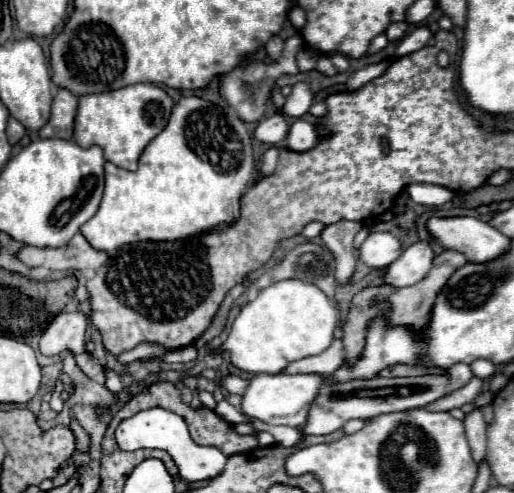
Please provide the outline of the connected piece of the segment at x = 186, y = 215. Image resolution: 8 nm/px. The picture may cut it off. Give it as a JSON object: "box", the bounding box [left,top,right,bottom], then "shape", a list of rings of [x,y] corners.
{"box":[81,95,255,251],"shape":[[[197,95],[181,97],[175,103],[165,129],[143,149],[135,171],[115,167],[109,161],[105,163],[105,191],[99,211],[83,223],[81,233],[95,249],[113,251],[127,243],[187,239],[199,231],[211,231],[211,227],[217,227],[219,223],[233,223],[239,219],[239,199],[249,187],[253,173],[255,161],[245,123],[237,115],[227,113],[219,105]]]}

